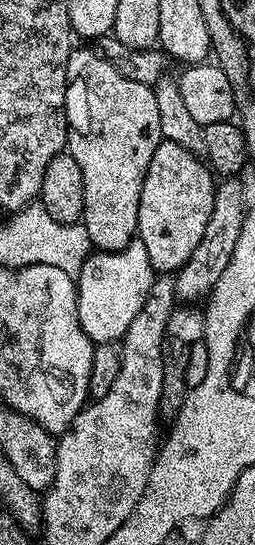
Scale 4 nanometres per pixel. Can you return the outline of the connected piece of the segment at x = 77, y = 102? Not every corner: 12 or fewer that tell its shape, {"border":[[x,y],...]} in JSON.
{"border":[[68,59],[66,150],[93,249],[138,233],[161,142],[149,85]]}

